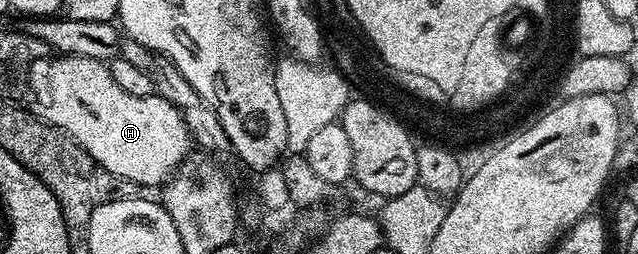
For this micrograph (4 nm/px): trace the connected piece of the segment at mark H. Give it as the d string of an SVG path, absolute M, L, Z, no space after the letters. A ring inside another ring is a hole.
M50 54L29 67L27 88L37 99L36 115L46 124L70 136L97 168L119 174L142 189L164 185L190 155L191 137L181 111L156 94L134 98L125 93L111 78L106 61Z

